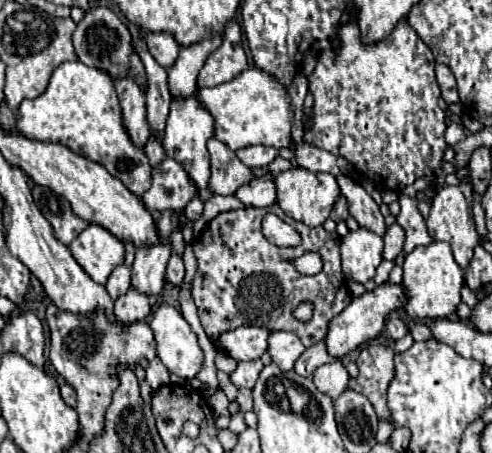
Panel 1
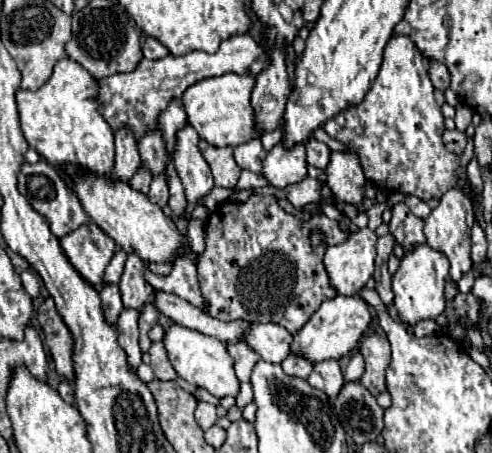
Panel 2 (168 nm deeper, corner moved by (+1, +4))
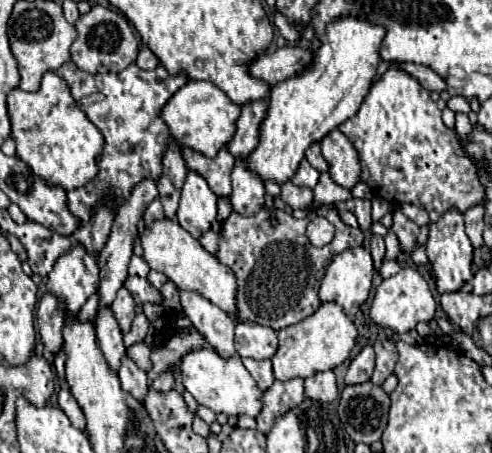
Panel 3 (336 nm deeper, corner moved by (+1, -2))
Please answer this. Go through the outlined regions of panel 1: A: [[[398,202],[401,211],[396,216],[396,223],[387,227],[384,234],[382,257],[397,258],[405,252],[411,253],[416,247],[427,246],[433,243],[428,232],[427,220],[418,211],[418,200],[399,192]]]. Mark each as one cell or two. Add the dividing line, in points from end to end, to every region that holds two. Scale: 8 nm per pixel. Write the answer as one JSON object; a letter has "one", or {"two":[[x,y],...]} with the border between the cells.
{"A":{"two":[[396,221],[405,235],[403,251]]}}

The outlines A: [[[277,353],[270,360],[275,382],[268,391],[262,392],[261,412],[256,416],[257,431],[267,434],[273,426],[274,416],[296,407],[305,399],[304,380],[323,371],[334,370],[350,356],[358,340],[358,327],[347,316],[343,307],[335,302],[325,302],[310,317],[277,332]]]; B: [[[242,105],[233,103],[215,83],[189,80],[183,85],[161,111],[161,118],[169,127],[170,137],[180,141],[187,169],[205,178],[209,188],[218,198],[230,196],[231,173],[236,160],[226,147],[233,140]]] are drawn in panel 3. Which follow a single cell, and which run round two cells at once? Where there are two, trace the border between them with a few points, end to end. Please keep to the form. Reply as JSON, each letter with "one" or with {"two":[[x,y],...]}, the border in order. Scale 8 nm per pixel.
{"A":{"two":[[304,379],[300,376],[294,376],[285,380],[275,380]]},"B":{"two":[[183,147],[194,148],[210,157],[214,156],[222,148],[225,148]]}}

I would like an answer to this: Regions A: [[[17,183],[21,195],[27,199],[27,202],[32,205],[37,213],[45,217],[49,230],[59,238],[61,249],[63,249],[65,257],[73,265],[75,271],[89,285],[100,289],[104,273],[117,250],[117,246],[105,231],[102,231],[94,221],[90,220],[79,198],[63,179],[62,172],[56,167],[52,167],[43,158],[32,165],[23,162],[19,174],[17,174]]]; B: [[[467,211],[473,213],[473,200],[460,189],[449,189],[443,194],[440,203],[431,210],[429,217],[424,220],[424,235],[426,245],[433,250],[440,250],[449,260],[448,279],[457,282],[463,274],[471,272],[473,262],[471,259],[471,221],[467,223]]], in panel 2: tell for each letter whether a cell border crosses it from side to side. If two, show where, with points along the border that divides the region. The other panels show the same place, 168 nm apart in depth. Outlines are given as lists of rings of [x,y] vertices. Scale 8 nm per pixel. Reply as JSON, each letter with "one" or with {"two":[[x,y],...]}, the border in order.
{"A":{"two":[[90,220],[74,229],[59,238]]},"B":"one"}

